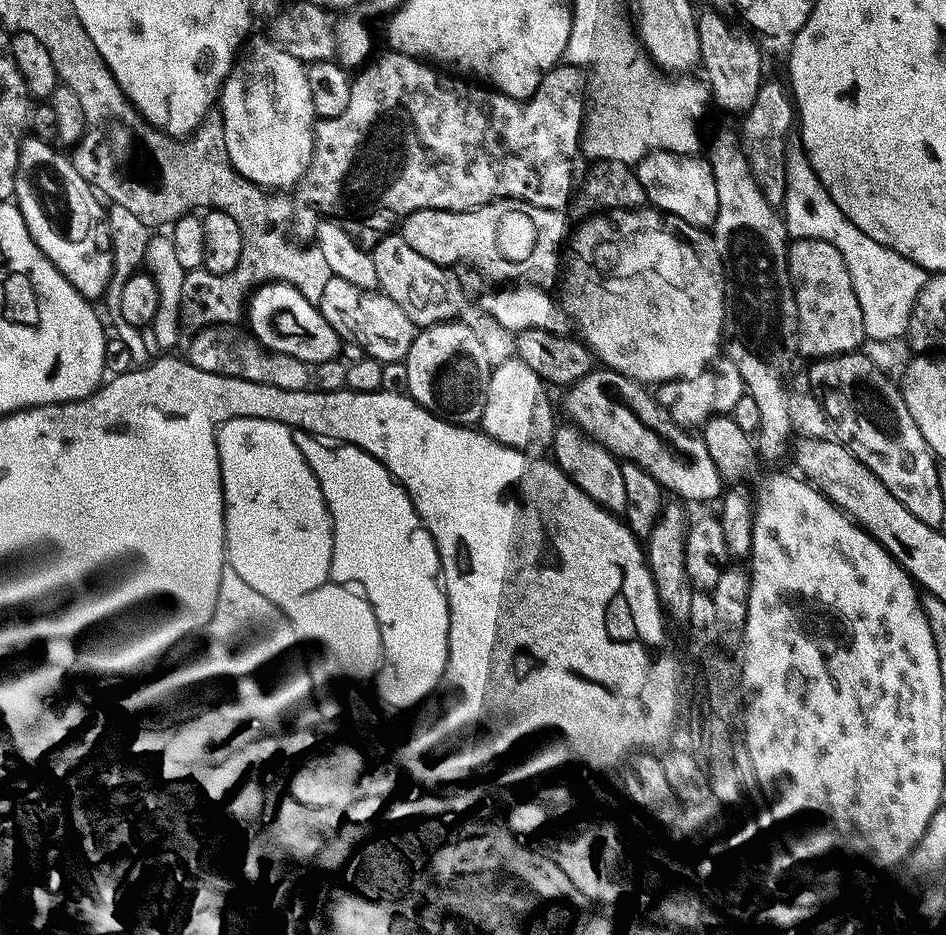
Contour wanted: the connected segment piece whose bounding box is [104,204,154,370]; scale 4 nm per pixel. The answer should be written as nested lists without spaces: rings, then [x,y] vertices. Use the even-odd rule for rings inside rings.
[[[121,204],[113,205],[110,210],[109,214],[108,211],[106,214],[106,230],[107,233],[108,230],[110,232],[110,240],[112,242],[112,260],[110,256],[110,272],[112,268],[112,278],[106,292],[104,308],[111,320],[114,334],[120,337],[122,342],[129,347],[129,353],[133,357],[133,367],[139,370],[151,364],[154,354],[151,350],[151,343],[147,335],[137,325],[130,323],[125,316],[121,314],[122,295],[124,283],[127,283],[134,275],[137,275],[137,272],[141,269],[139,267],[143,264],[148,252],[152,230],[144,226],[133,213],[129,213]]]

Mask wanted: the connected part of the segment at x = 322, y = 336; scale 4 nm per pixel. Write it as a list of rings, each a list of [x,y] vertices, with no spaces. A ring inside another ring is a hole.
[[[270,280],[254,286],[246,297],[237,325],[257,349],[268,355],[315,362],[333,351],[334,332],[324,313],[289,282]]]

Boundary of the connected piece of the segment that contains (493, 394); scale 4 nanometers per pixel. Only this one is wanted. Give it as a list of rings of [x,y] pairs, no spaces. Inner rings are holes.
[[[518,351],[492,366],[488,371],[486,406],[480,415],[480,423],[486,434],[514,448],[529,451],[537,447],[549,449],[557,413],[550,402],[548,391],[549,383],[541,379]],[[508,380],[512,380],[512,384],[508,384]]]

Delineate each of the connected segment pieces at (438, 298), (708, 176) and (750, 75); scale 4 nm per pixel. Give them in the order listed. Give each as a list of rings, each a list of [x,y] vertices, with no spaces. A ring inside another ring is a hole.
[[[405,235],[388,237],[377,243],[373,252],[376,282],[384,286],[405,309],[416,327],[430,326],[439,320],[460,316],[463,301],[455,287],[449,284],[447,271],[433,258],[425,256]]]
[[[653,152],[641,160],[635,169],[645,188],[649,205],[665,215],[677,217],[681,223],[701,230],[713,229],[718,216],[717,180],[710,164],[699,164],[693,156],[682,156],[674,152]]]
[[[715,10],[699,13],[696,25],[700,43],[700,64],[704,68],[703,79],[710,89],[715,107],[717,104],[722,111],[740,118],[748,113],[750,106],[754,106],[754,98],[758,98],[758,90],[766,82],[764,56],[756,45],[757,37],[743,27],[735,28],[728,19],[725,13]]]

